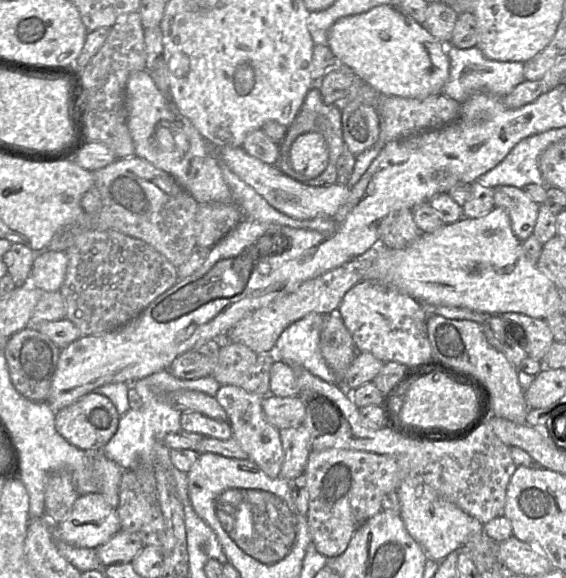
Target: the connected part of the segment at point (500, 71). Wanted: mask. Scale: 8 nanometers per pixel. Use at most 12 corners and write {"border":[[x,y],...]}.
{"border":[[448,45],[441,95],[503,98],[524,81],[524,63]]}

